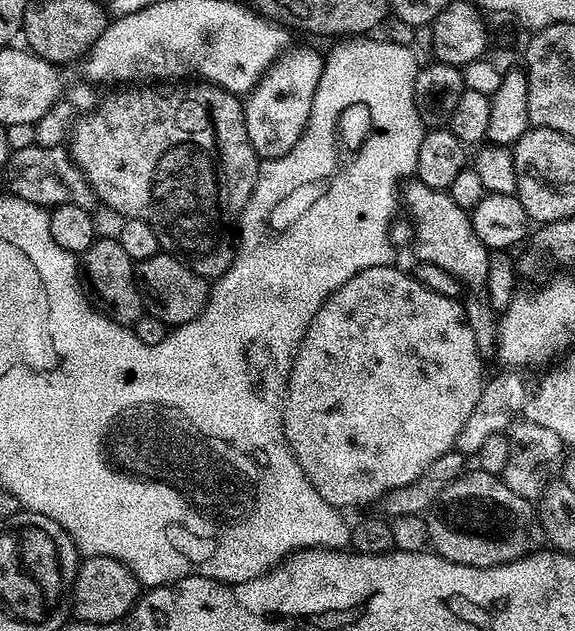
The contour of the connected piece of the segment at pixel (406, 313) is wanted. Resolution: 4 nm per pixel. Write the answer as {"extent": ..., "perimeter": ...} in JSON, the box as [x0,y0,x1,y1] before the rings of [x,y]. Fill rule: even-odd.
{"extent":[284,264,486,510],"perimeter":[[[392,264],[374,266],[370,270],[362,270],[354,274],[346,282],[330,294],[322,302],[318,314],[310,322],[302,342],[298,346],[296,356],[292,359],[292,373],[288,375],[288,386],[284,397],[284,437],[296,455],[296,461],[310,478],[314,490],[326,498],[332,507],[347,510],[351,504],[360,504],[363,500],[372,500],[398,486],[404,486],[417,480],[423,472],[431,468],[432,463],[453,451],[456,435],[460,433],[462,422],[470,416],[470,410],[478,402],[478,394],[482,394],[486,383],[484,364],[480,361],[482,350],[476,344],[476,335],[468,319],[464,317],[464,306],[459,299],[442,294],[434,294],[434,290],[426,290],[426,286],[418,283],[415,275],[403,272]]]}

